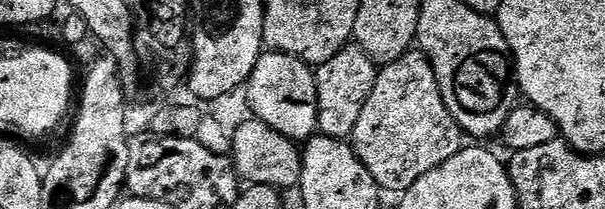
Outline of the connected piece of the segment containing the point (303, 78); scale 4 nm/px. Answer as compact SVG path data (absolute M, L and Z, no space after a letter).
M277 51L263 52L258 58L248 82L253 116L268 123L280 135L295 143L305 143L319 132L318 85L314 81L315 70L299 57Z

